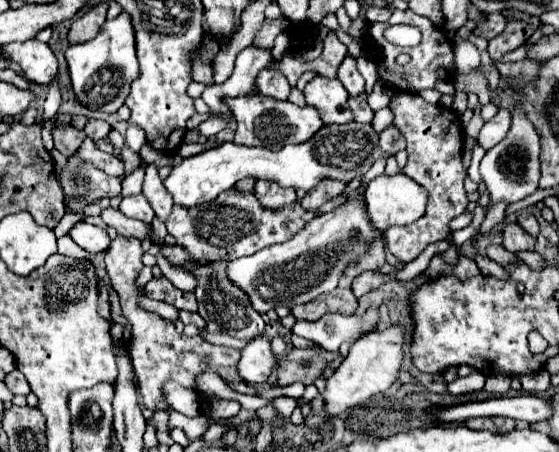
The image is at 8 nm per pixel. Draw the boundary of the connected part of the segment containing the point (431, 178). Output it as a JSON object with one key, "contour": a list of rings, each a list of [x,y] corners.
{"contour":[[[404,92],[402,96],[394,98],[390,104],[394,112],[394,128],[406,138],[406,152],[408,162],[402,172],[424,186],[430,196],[426,204],[426,212],[422,218],[408,226],[394,226],[388,228],[384,234],[386,248],[402,262],[412,262],[418,254],[432,242],[446,240],[450,236],[448,222],[460,216],[468,204],[466,190],[464,190],[464,176],[466,168],[462,166],[462,140],[464,128],[460,116],[454,108],[444,108],[440,104],[424,102],[418,94]]]}

